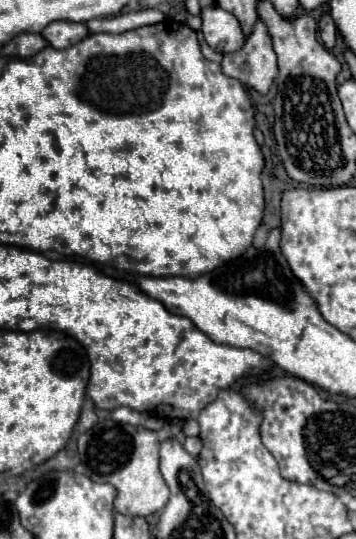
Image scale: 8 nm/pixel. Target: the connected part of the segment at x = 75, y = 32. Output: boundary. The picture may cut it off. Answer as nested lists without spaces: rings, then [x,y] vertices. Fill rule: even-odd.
[[[59,20],[59,22],[51,22],[41,34],[43,34],[43,38],[49,40],[49,44],[53,48],[67,48],[69,44],[77,44],[83,38],[87,38],[89,28],[85,22]]]

